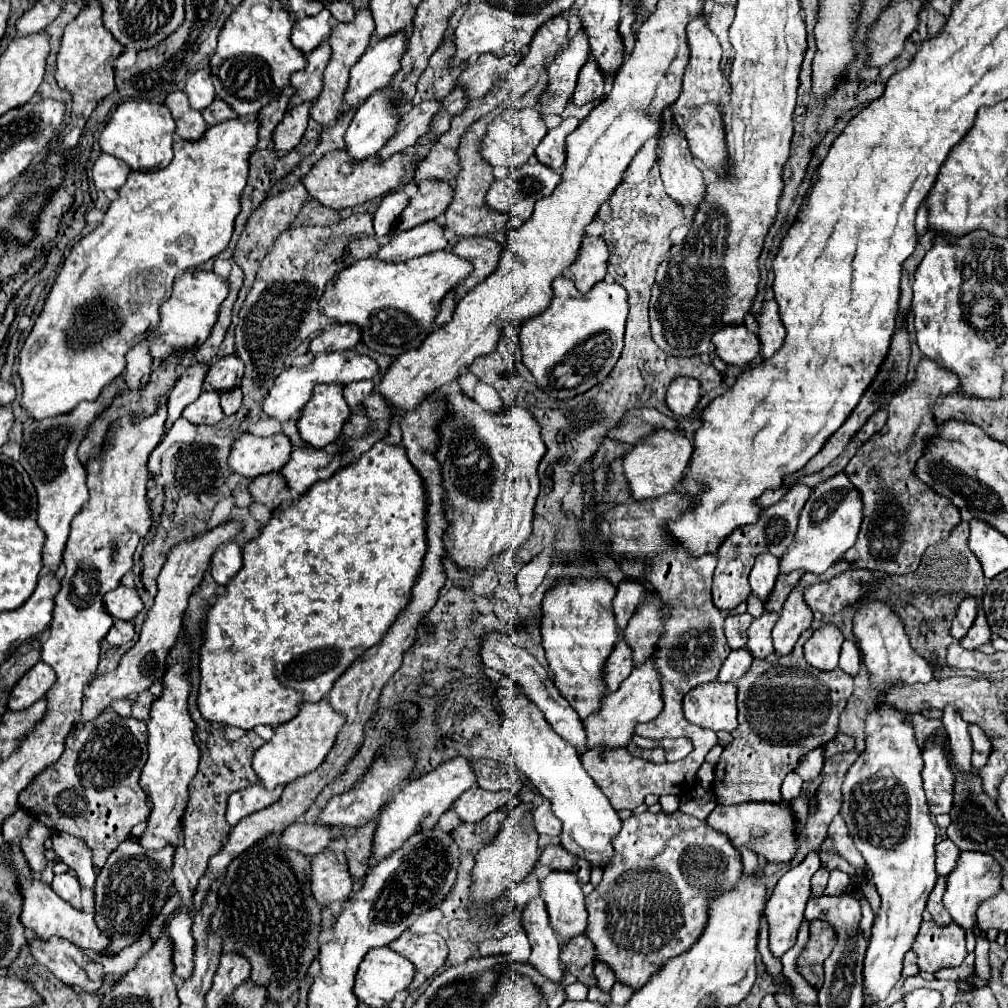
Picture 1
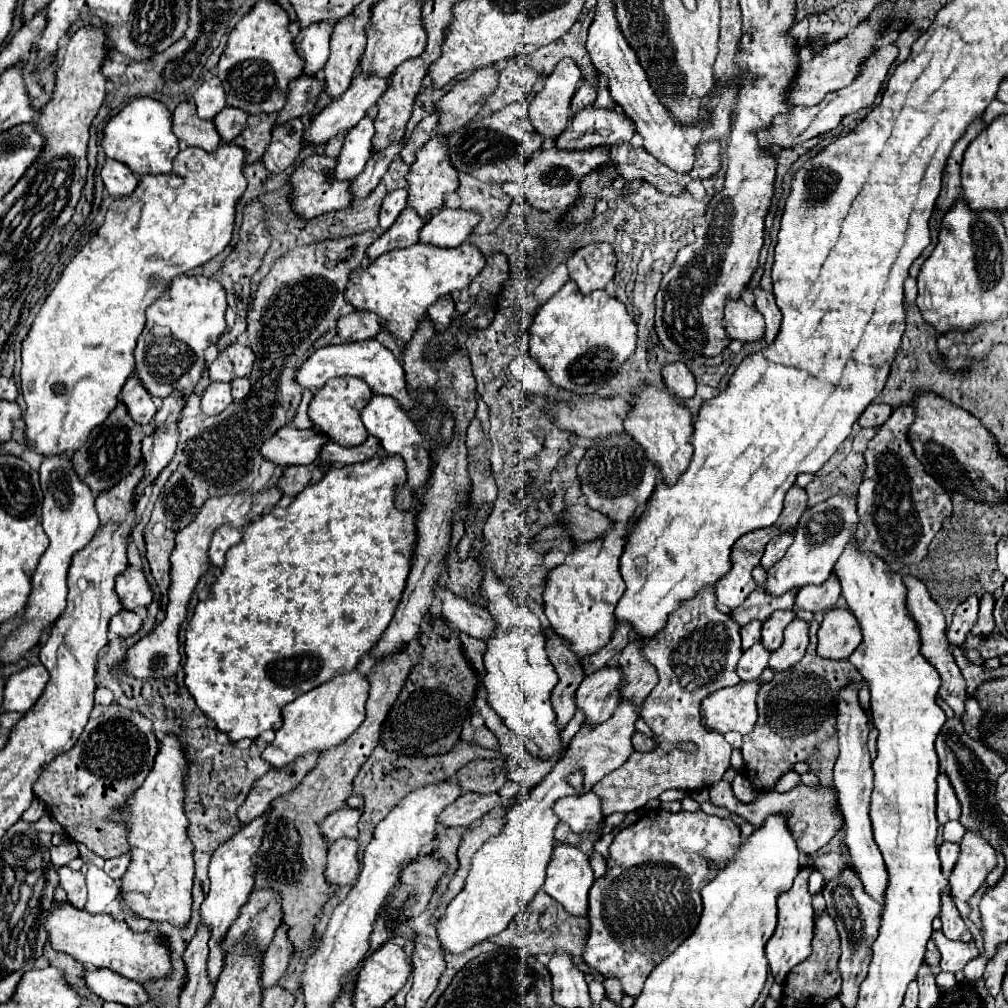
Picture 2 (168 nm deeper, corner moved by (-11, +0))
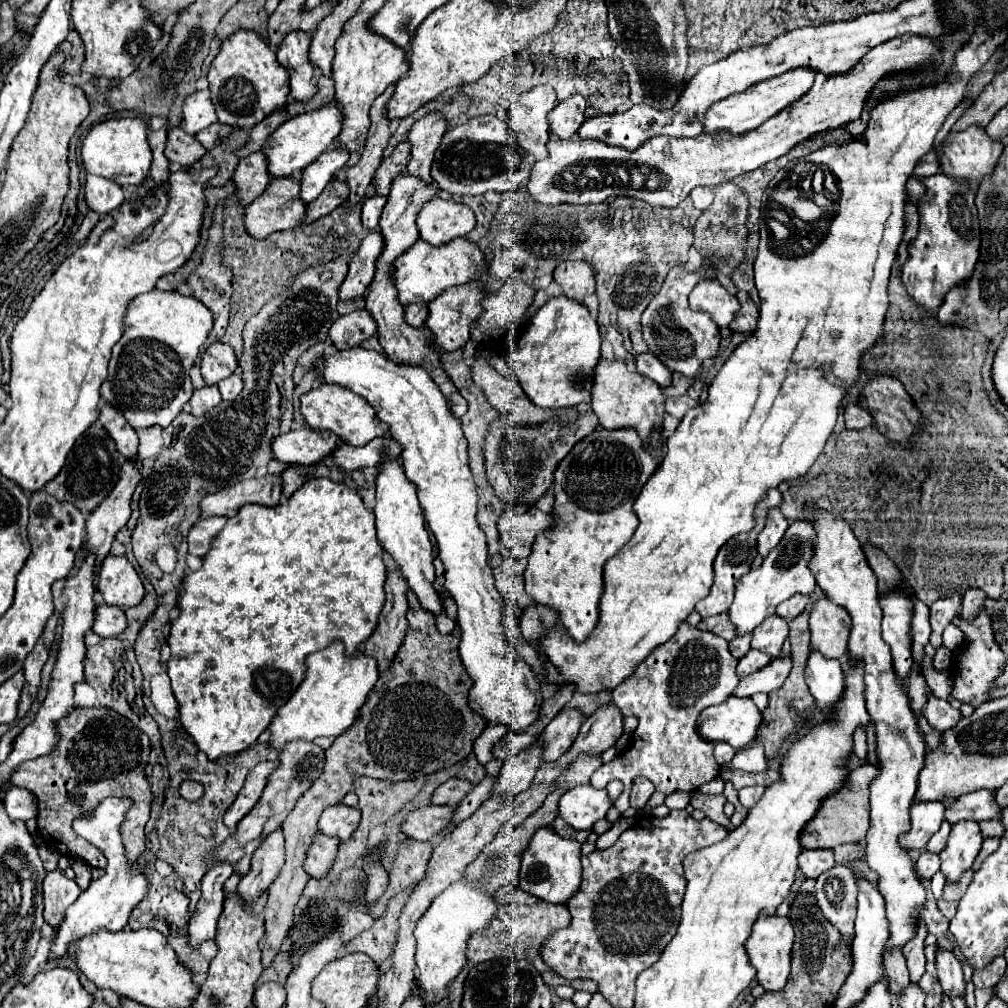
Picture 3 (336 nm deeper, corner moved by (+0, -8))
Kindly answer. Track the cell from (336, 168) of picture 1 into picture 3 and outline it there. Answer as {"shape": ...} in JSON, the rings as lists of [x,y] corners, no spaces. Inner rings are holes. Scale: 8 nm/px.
{"shape":[[[293,178],[271,180],[265,192],[245,208],[247,232],[261,240],[305,222],[307,204],[299,198],[299,190],[301,186]]]}

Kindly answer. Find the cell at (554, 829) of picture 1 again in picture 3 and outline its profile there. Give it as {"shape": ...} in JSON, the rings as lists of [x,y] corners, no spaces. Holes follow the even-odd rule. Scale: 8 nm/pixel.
{"shape":[[[591,786],[575,788],[559,800],[559,816],[575,830],[591,830],[597,820],[605,818],[609,808],[607,790],[595,790]]]}

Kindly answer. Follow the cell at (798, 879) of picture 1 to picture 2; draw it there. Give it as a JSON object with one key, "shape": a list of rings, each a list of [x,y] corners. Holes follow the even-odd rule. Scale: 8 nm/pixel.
{"shape":[[[804,868],[798,872],[794,886],[778,896],[778,926],[772,938],[766,942],[766,960],[770,964],[772,976],[778,984],[782,984],[788,972],[810,956],[810,942],[812,942],[812,928],[814,928],[814,910],[812,910],[812,896],[808,892],[808,876],[812,868]]]}

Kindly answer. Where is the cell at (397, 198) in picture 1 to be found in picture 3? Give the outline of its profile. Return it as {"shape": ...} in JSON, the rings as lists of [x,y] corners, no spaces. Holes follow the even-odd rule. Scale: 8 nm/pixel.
{"shape":[[[375,194],[371,198],[367,198],[363,202],[363,226],[369,228],[369,230],[379,230],[379,218],[381,218],[381,212],[383,212],[383,206],[385,206],[387,198]]]}

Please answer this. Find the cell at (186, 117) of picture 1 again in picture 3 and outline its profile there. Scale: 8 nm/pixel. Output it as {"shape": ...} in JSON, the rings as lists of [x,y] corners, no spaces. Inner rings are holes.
{"shape":[[[173,126],[167,132],[167,148],[165,148],[165,156],[171,162],[177,162],[181,166],[193,166],[195,162],[199,162],[203,158],[207,150],[199,144],[199,140],[191,134],[187,134],[181,126]]]}

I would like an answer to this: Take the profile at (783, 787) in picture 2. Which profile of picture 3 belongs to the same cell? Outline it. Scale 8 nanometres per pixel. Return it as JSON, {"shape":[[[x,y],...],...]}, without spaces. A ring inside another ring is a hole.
{"shape":[[[747,786],[747,788],[739,790],[739,800],[743,806],[751,808],[755,802],[761,800],[763,792],[765,792],[765,786]]]}

